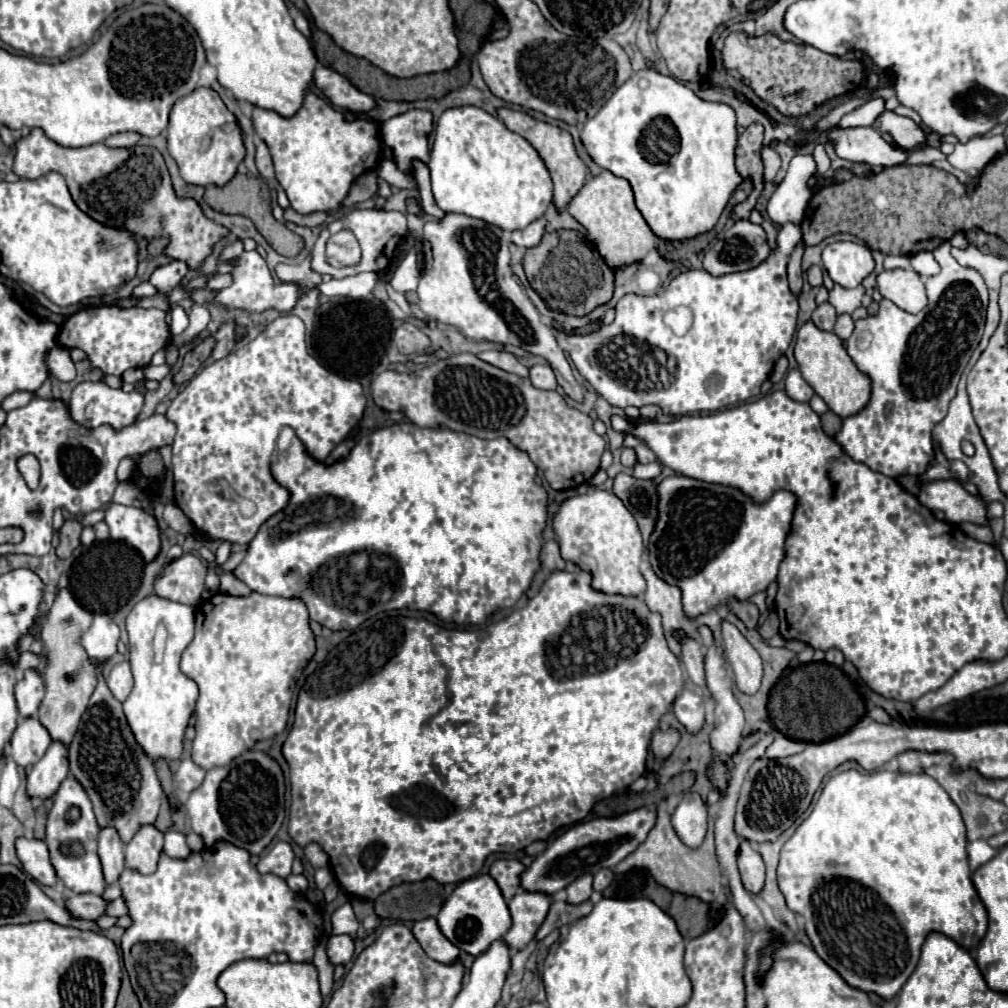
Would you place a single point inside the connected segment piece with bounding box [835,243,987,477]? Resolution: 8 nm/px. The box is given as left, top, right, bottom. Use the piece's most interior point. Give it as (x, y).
(914, 362)

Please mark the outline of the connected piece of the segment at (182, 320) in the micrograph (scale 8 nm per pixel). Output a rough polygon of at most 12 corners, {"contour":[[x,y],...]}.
{"contour":[[185,309],[172,310],[171,333],[179,335],[187,329]]}

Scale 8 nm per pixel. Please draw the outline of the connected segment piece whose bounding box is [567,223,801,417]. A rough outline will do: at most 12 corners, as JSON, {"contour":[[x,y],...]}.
{"contour":[[783,225],[755,269],[685,271],[569,335],[615,407],[759,395],[797,329]]}

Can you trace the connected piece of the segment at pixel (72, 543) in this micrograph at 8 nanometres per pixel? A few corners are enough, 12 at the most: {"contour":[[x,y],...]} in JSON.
{"contour":[[67,519],[59,531],[57,557],[81,545],[81,523]]}

